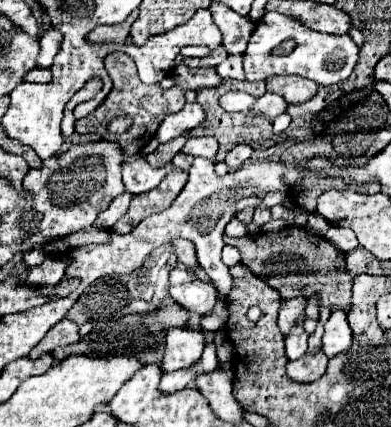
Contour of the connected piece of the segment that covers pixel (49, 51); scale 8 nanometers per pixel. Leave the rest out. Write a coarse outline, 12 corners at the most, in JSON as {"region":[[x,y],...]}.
{"region":[[44,29],[36,67],[52,67],[62,35],[58,29]]}

